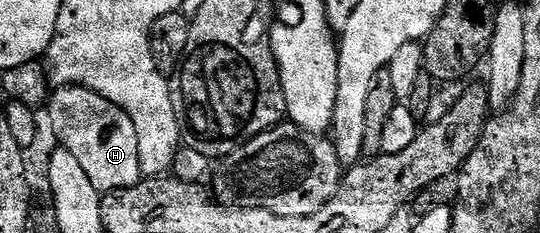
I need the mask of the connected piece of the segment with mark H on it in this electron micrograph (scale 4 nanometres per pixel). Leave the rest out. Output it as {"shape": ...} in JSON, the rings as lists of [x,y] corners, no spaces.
{"shape":[[[62,86],[51,91],[46,103],[48,122],[63,149],[76,157],[90,176],[90,184],[101,192],[130,188],[141,181],[138,132],[122,108],[110,104],[85,86]]]}

